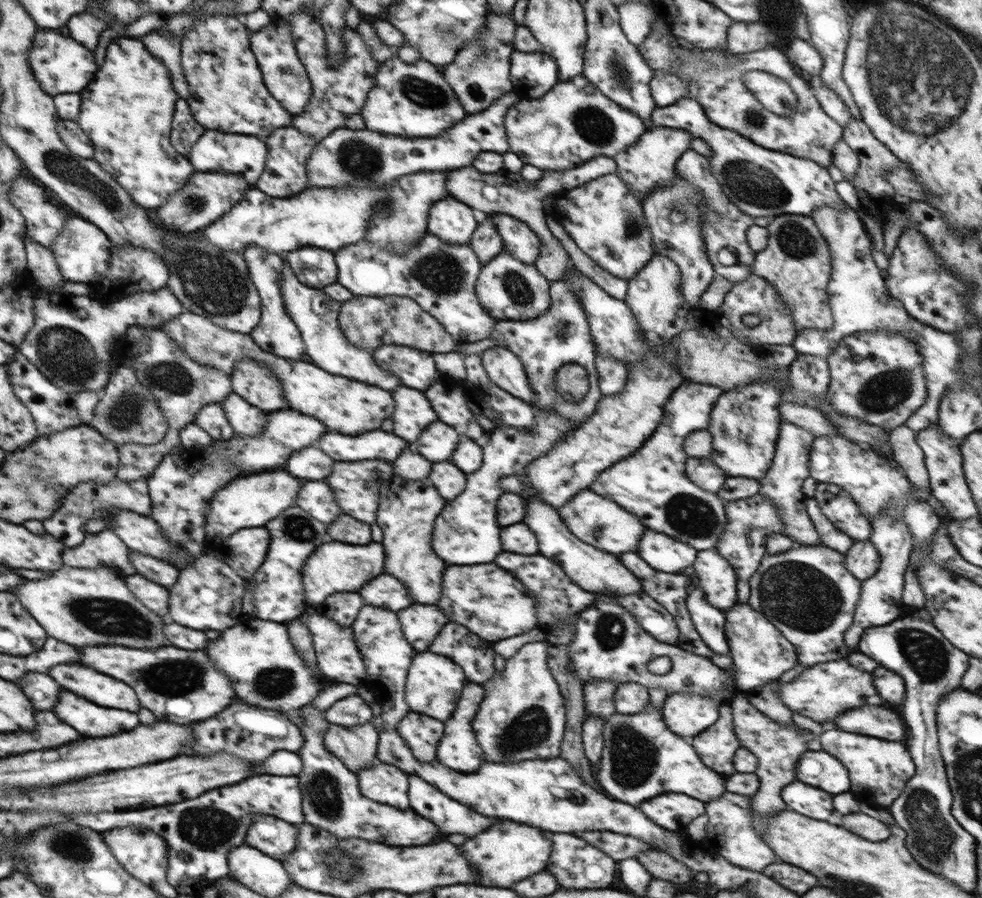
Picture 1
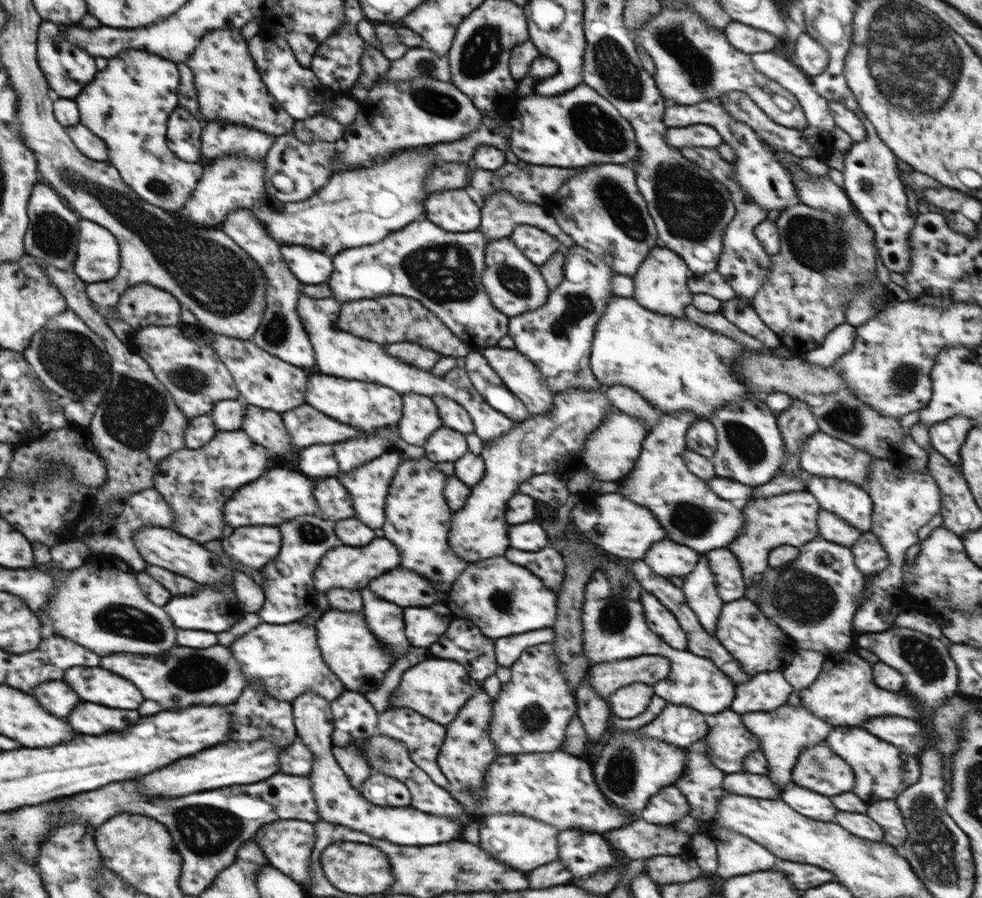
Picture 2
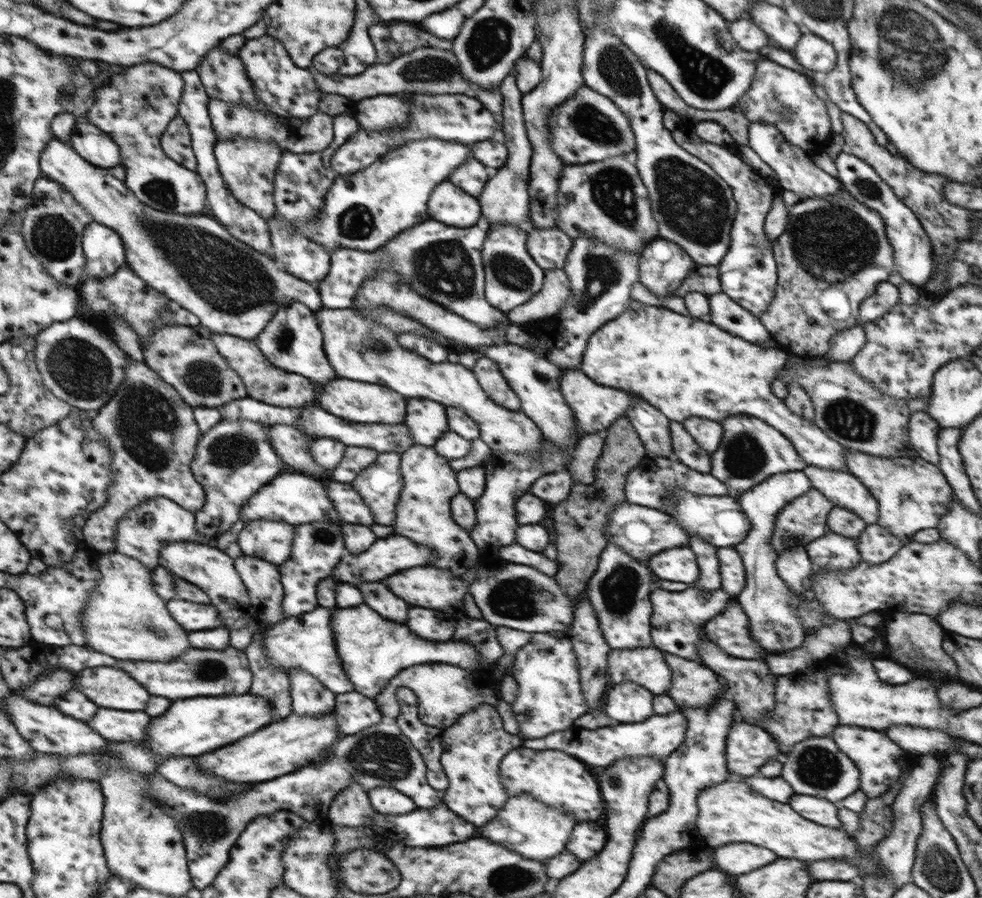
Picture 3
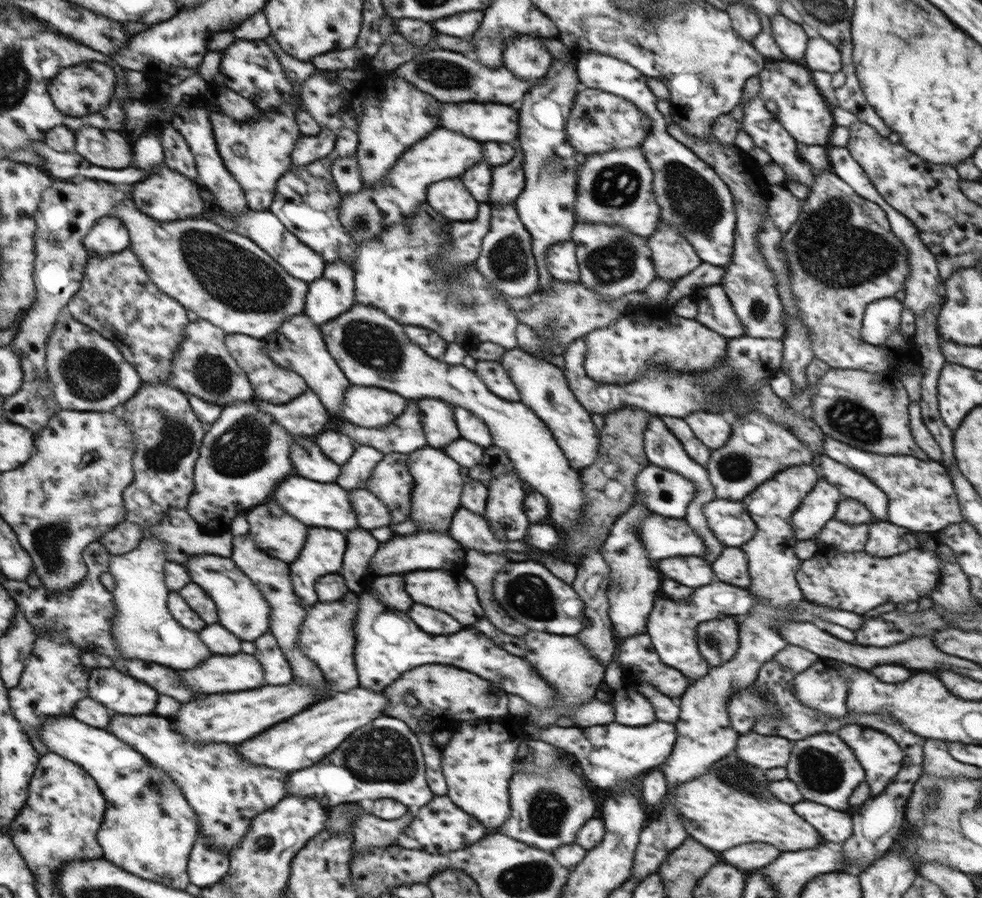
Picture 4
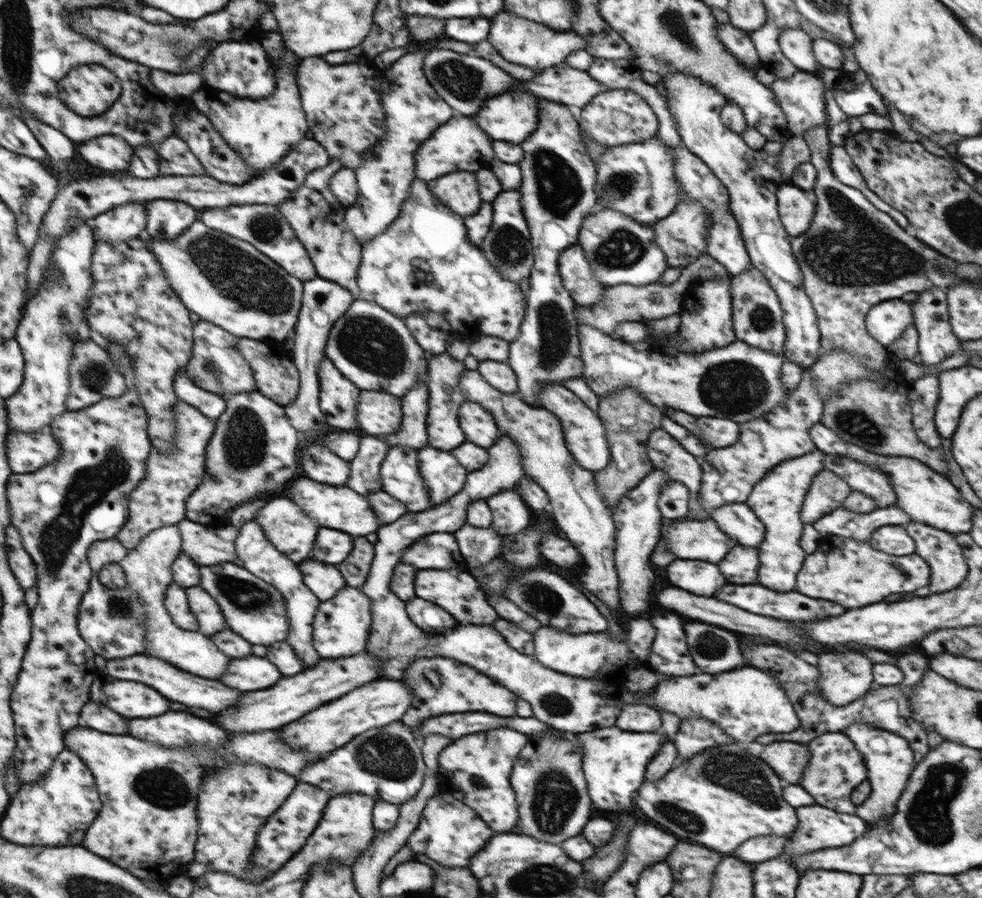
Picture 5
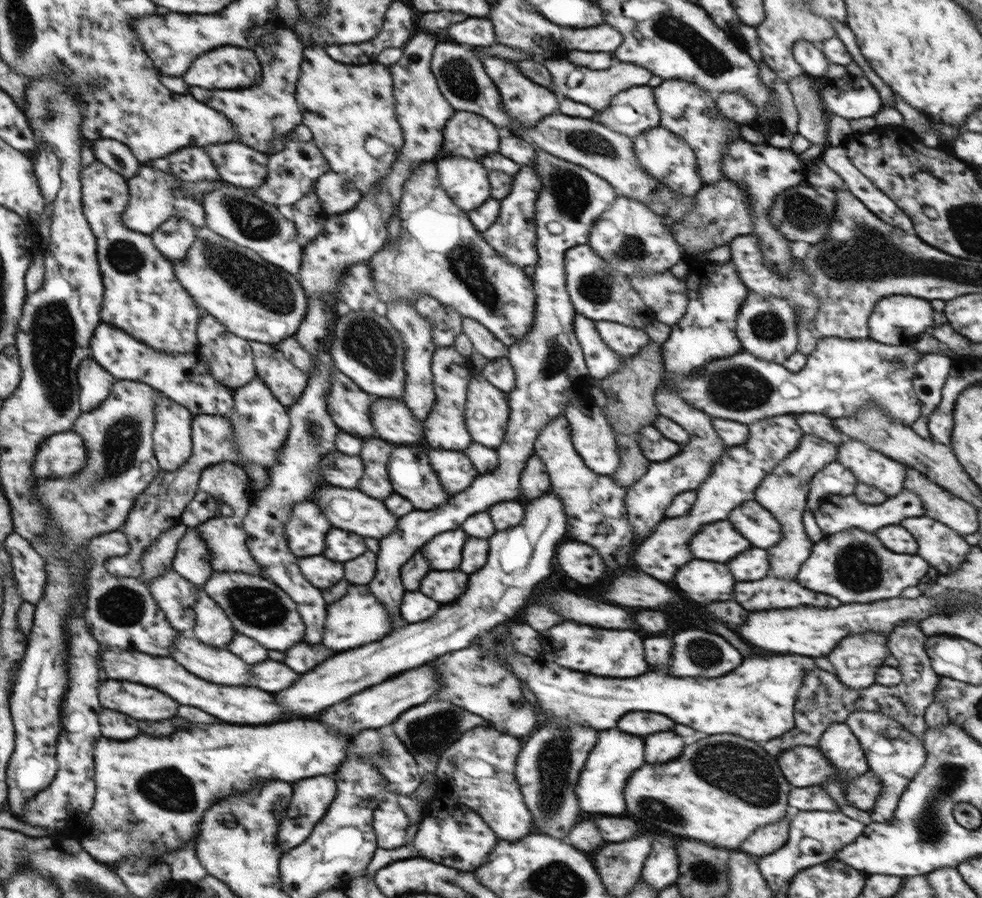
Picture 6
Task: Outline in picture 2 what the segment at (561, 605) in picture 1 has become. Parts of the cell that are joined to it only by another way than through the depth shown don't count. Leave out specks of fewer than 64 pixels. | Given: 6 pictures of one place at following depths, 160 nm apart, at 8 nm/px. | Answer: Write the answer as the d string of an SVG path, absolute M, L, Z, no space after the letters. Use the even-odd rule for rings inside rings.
M510 548L504 554L504 558L510 560L510 563L514 562L514 564L530 570L532 574L540 578L542 585L545 585L546 589L554 594L560 593L560 585L564 581L565 563L563 556L556 550L544 548L540 552L520 552L520 550Z

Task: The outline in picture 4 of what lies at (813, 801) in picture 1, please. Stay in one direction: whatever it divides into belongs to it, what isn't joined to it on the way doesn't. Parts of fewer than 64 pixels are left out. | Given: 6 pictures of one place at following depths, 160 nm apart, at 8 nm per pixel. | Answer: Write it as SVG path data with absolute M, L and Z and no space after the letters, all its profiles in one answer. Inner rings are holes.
M806 799L793 804L792 808L818 830L824 841L844 842L852 836L852 813L834 810Z

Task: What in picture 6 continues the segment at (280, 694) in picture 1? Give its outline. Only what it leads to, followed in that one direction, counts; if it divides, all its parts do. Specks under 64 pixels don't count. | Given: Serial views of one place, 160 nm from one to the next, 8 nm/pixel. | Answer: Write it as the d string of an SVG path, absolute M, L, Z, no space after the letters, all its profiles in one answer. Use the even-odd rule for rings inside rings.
M350 584L348 594L328 606L322 644L334 652L340 652L340 650L364 646L368 642L376 642L384 638L388 632L390 632L390 624L388 624L388 612L384 610L384 606L370 594L368 586Z

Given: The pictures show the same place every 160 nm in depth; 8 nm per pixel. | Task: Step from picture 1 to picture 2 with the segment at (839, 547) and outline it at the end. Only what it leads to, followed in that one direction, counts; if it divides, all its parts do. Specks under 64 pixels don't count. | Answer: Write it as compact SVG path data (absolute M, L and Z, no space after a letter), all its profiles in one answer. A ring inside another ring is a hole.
M824 509L819 510L817 525L819 538L835 542L848 549L851 549L862 533L850 526L844 519Z

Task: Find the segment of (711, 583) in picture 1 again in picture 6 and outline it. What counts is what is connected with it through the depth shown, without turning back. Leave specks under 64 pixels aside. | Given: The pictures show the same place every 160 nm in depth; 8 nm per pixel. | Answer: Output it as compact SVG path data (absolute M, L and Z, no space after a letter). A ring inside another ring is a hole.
M748 548L744 554L738 554L734 560L728 562L732 576L740 582L760 580L770 570L768 566L768 552L762 548Z

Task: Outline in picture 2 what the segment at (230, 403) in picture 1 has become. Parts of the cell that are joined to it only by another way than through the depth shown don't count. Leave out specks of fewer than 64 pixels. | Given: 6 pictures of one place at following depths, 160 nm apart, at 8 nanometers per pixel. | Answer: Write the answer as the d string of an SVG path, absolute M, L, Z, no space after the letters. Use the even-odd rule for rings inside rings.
M246 405L246 408L241 429L256 444L274 450L277 456L288 456L292 452L291 440L281 413L252 405Z

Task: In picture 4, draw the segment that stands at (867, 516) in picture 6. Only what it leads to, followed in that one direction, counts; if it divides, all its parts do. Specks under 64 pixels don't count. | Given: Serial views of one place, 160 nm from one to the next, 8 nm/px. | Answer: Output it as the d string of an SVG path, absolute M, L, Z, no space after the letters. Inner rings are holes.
M836 518L830 519L814 538L819 549L831 549L841 552L864 551L872 523L884 521L873 519L868 524L846 524Z

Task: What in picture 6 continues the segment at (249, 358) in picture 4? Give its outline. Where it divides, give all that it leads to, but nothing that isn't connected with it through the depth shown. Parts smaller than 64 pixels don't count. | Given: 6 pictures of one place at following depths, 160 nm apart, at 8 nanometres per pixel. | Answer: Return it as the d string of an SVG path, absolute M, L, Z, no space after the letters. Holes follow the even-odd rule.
M249 341L257 377L285 407L292 406L307 387L308 374L296 368L274 344Z

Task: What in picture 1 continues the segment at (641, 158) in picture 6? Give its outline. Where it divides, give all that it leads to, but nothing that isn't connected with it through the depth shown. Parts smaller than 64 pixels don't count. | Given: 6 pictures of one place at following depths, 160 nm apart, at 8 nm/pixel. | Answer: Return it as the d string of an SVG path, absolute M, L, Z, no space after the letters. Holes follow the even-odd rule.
M616 171L561 192L552 215L582 252L618 278L631 280L655 254L643 203L628 190Z

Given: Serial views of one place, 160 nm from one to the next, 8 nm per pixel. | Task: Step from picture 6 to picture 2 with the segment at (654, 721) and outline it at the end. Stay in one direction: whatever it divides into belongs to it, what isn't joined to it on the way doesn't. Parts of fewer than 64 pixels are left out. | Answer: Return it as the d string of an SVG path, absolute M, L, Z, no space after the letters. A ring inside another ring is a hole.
M636 682L629 686L621 687L610 695L608 705L612 716L618 718L636 718L642 714L650 704L654 688L646 684Z

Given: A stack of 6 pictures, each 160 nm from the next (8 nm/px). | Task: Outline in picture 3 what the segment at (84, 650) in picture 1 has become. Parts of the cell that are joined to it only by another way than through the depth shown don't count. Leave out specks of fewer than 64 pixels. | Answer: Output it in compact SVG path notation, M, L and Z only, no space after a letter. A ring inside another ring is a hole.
M228 646L222 650L188 650L188 654L176 662L122 662L120 668L136 682L144 682L154 696L168 700L196 698L196 696L228 696L228 694L249 693L252 686L252 671L248 668L245 651Z

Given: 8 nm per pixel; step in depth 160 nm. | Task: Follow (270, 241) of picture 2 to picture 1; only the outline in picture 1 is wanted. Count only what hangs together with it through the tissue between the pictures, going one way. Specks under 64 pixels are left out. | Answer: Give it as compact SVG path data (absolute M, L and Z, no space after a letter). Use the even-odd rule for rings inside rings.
M255 244L247 246L242 255L253 285L261 298L261 317L259 323L249 335L264 352L274 354L278 358L300 359L305 353L304 341L299 328L285 309L282 293L277 283L281 270L286 264L283 255L268 252L265 248Z

